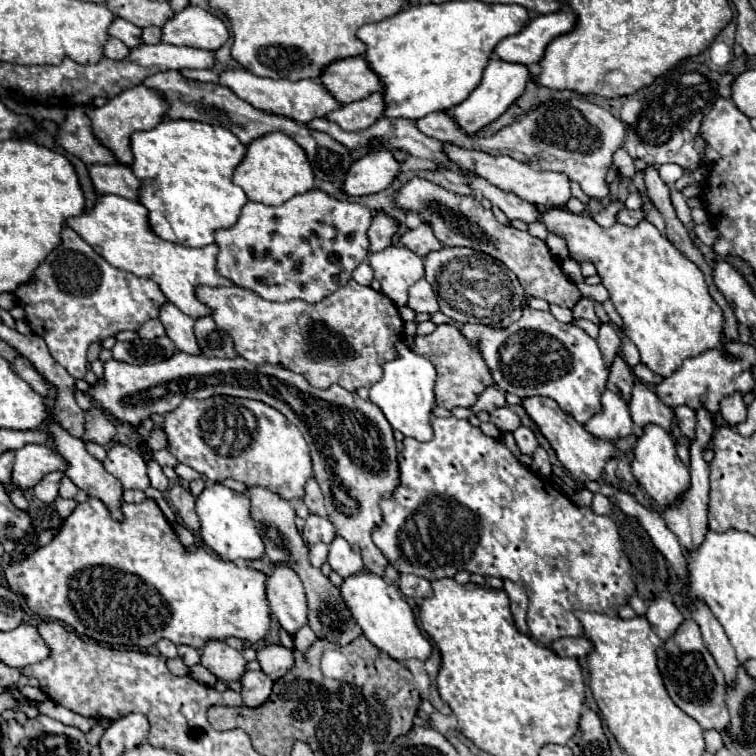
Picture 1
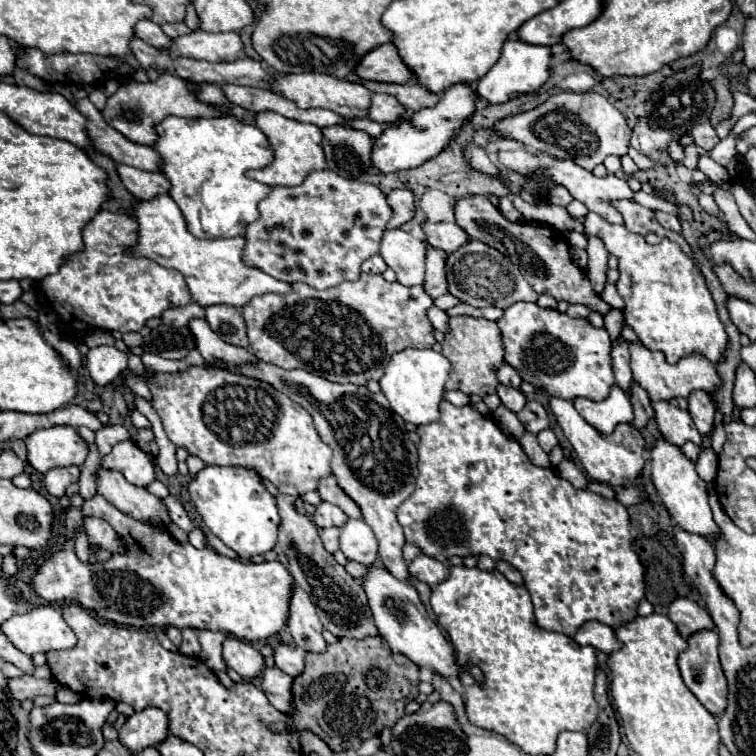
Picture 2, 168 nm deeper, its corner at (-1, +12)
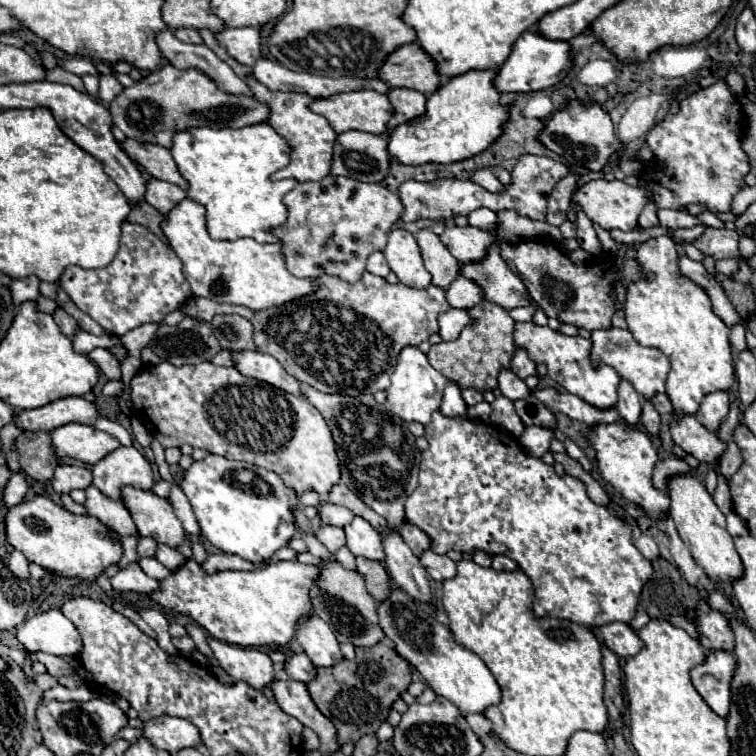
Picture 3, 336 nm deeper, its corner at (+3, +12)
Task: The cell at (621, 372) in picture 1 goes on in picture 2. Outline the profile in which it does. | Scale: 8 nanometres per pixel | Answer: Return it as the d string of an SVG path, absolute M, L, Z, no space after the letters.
M632 382L632 388L628 392L628 398L630 398L632 410L634 410L634 426L636 428L644 428L646 422L650 418L654 418L654 410L650 406L650 398L648 398L646 390L640 388L636 382Z

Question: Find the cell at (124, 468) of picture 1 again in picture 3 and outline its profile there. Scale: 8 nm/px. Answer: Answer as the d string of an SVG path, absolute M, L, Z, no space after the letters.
M132 446L132 448L118 448L112 454L108 454L104 460L100 460L98 464L92 466L93 483L98 490L108 496L110 500L118 500L122 502L122 488L124 486L134 486L134 488L142 488L142 490L150 490L154 484L154 476L152 476L152 466L150 462Z

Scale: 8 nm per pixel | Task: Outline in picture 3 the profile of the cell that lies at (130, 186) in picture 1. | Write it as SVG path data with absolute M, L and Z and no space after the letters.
M156 178L146 184L146 202L156 210L160 210L162 214L168 214L184 198L186 198L186 192L176 184L156 180Z

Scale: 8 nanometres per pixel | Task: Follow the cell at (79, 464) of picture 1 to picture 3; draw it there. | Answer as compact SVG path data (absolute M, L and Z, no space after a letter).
M124 488L124 506L128 506L140 536L150 536L158 544L178 548L186 540L186 532L176 518L170 502L150 490Z

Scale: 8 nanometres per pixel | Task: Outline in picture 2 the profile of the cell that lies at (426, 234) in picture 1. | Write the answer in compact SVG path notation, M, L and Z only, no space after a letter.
M424 222L422 224L422 232L426 236L426 242L432 246L432 248L438 248L438 250L444 250L444 252L454 252L458 250L462 244L468 242L468 236L462 228L458 228L456 224L448 224L448 222L440 222L440 224L434 224L434 222Z

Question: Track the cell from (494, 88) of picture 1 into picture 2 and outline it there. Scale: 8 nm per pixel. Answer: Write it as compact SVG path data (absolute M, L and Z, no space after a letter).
M506 40L500 60L476 84L478 98L494 106L494 104L508 102L516 96L536 92L548 80L548 60L550 60L550 46L534 46L520 40Z

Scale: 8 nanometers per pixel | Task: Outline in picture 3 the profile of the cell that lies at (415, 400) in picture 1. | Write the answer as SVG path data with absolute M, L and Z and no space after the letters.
M406 346L396 362L396 368L390 376L392 384L388 386L388 406L392 412L396 412L404 422L420 422L428 424L432 418L432 412L436 412L442 404L442 392L448 384L448 378L442 376L438 370L434 370L426 358L426 354L420 348Z

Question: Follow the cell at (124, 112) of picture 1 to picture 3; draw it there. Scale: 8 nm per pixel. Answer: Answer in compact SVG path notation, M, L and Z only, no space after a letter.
M172 64L150 72L140 82L124 88L110 104L110 114L114 124L138 142L160 144L164 148L172 146L172 134L188 128L244 128L248 124L262 124L270 118L268 104L256 100L254 96L232 96L222 92L212 78L208 78L198 68L178 70Z

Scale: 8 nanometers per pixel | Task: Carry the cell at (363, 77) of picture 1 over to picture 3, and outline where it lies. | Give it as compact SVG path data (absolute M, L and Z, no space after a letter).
M416 42L406 44L390 54L380 70L380 78L390 86L412 88L424 94L432 94L436 88L440 88L436 62Z

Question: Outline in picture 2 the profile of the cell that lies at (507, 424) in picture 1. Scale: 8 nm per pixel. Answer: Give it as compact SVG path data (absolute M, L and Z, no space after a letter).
M498 384L496 394L498 394L498 398L502 400L502 404L504 404L510 412L514 412L514 414L518 414L518 412L524 408L524 404L526 404L526 396L524 396L520 390L514 390L514 388L510 388L510 386Z

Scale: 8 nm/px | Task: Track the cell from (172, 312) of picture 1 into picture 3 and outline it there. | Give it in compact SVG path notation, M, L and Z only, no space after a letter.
M232 352L234 354L234 360L236 360L236 368L246 374L246 376L252 376L260 382L266 382L266 384L272 384L288 394L294 394L294 396L302 396L300 392L300 382L288 374L284 370L284 366L274 358L274 356L268 356L268 354L262 354L262 352Z

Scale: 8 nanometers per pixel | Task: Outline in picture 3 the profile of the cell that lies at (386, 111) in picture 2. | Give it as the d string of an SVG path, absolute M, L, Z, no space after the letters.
M390 88L390 102L394 104L394 116L390 120L390 128L406 124L408 120L420 118L426 108L426 96L408 88Z

